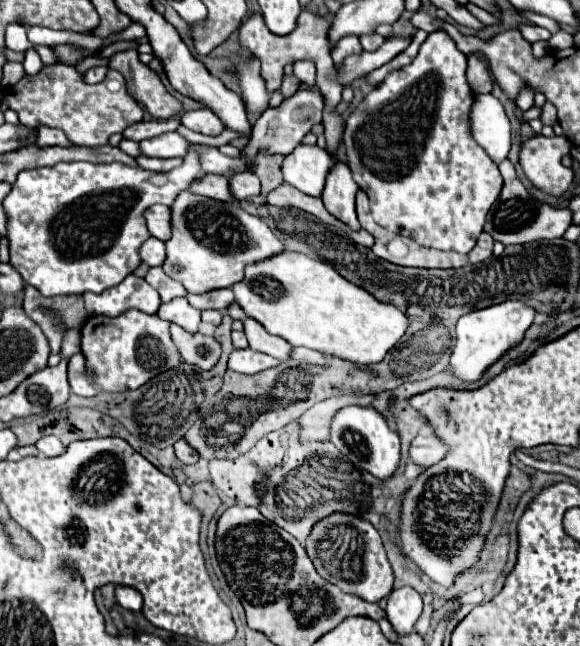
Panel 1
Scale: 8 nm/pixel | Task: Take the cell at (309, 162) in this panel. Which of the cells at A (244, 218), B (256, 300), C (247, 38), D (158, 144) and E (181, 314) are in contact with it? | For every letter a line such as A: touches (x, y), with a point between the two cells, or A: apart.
A: apart
B: apart
C: touches (329, 153)
D: apart
E: apart

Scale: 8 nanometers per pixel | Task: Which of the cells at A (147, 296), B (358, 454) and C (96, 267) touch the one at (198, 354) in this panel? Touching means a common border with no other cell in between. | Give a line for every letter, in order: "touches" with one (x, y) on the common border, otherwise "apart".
A: apart
B: apart
C: apart

